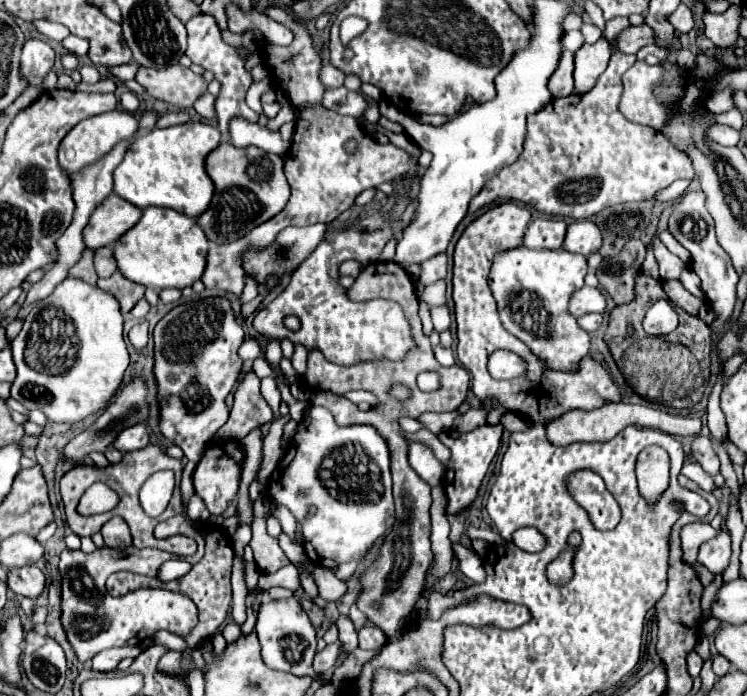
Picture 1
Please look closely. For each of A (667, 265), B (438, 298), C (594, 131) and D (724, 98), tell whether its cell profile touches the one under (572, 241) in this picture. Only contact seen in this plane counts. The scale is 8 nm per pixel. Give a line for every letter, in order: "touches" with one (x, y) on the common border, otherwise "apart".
A: apart
B: apart
C: touches (580, 220)
D: apart

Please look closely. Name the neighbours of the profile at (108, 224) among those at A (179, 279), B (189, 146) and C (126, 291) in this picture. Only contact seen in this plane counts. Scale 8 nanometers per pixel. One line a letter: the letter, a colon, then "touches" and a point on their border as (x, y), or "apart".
A: touches (129, 229)
B: touches (127, 201)
C: apart

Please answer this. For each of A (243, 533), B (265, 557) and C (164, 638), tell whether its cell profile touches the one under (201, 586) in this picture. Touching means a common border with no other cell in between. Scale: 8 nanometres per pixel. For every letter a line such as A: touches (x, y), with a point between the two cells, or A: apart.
A: touches (231, 547)
B: apart
C: touches (185, 642)

